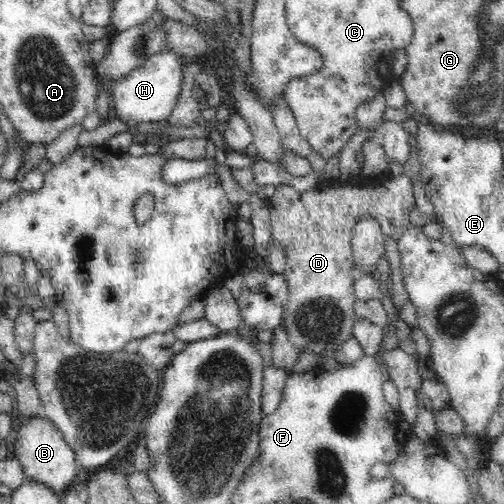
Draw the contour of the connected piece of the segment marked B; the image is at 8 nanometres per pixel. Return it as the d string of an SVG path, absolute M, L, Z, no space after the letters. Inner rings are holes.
M32 417L28 424L21 425L16 438L15 458L22 466L25 480L40 482L54 489L55 494L62 495L79 476L80 467L75 461L74 450L64 441L63 434L56 425L46 417Z

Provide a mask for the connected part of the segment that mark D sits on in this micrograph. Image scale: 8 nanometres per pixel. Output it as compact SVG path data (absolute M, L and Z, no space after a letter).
M390 172L382 174L376 178L371 177L361 177L357 180L357 183L342 182L338 179L323 179L318 188L314 190L308 190L308 192L298 192L294 190L291 186L280 185L275 188L273 196L269 198L270 200L270 214L271 214L271 232L272 232L272 241L274 243L280 244L283 248L283 251L286 253L286 264L285 270L282 273L284 279L286 279L286 285L288 285L288 296L289 301L286 305L286 310L283 314L283 329L288 333L289 339L304 352L313 352L321 359L333 356L336 353L336 350L348 340L348 338L354 337L353 328L355 322L357 321L356 313L354 313L354 302L355 300L355 290L353 287L354 281L357 277L357 269L353 259L353 252L351 247L351 241L353 238L353 228L354 225L358 222L360 217L364 215L372 215L378 223L380 223L380 228L382 233L385 235L385 240L394 240L398 241L400 236L404 234L410 227L414 227L407 216L413 211L416 203L414 201L414 195L412 193L412 183L410 178L404 173L400 176L393 176Z

